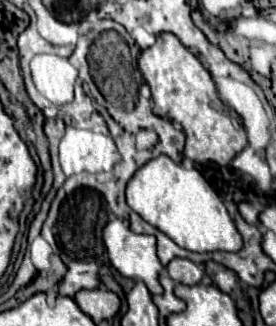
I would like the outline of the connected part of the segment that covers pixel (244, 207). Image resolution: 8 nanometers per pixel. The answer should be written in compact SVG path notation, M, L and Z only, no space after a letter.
M240 202L238 204L238 212L242 214L242 218L248 222L248 224L252 224L252 226L258 226L258 210L254 210L248 202Z

